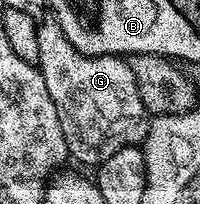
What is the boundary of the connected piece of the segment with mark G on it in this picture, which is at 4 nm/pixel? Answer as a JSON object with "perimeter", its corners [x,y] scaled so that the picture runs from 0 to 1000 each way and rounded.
{"perimeter":[[[225,78],[180,127],[190,328],[250,480],[270,480],[345,770],[400,804],[495,814],[550,755],[590,755],[590,735],[715,711],[750,569],[720,544],[635,289],[410,265],[320,181],[275,78]]]}

